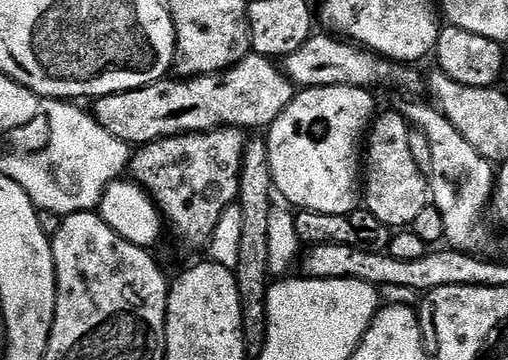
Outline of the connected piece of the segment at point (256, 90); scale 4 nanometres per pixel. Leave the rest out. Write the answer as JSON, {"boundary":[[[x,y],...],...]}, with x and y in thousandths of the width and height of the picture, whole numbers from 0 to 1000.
{"boundary":[[[488,153],[478,169],[470,169],[465,181],[455,181],[453,189],[437,194],[433,203],[404,203],[400,214],[370,214],[364,219],[321,219],[317,225],[301,225],[297,236],[285,236],[274,247],[260,253],[244,253],[242,258],[222,258],[211,269],[191,272],[183,283],[185,303],[181,300],[181,322],[197,342],[197,353],[205,353],[205,364],[213,364],[228,386],[248,394],[258,408],[278,408],[295,392],[313,392],[319,381],[352,381],[356,369],[409,369],[417,358],[441,358],[459,353],[478,364],[494,364],[492,358],[516,358],[539,344],[541,331],[553,319],[571,283],[583,267],[583,239],[565,219],[563,206],[555,200],[553,189],[530,158],[510,158],[506,153]]]}

